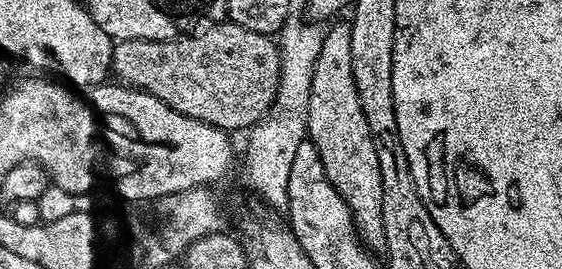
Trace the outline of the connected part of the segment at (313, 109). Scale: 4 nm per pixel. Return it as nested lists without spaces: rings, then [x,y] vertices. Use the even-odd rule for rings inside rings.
[[[349,25],[327,29],[322,37],[320,56],[312,72],[310,99],[308,100],[309,141],[316,144],[324,172],[340,192],[344,204],[348,204],[354,221],[354,233],[363,246],[371,252],[386,248],[384,236],[384,184],[380,180],[380,159],[376,157],[376,144],[372,144],[372,132],[368,132],[368,120],[360,106],[360,92],[356,90],[356,76],[352,76],[352,36]]]

